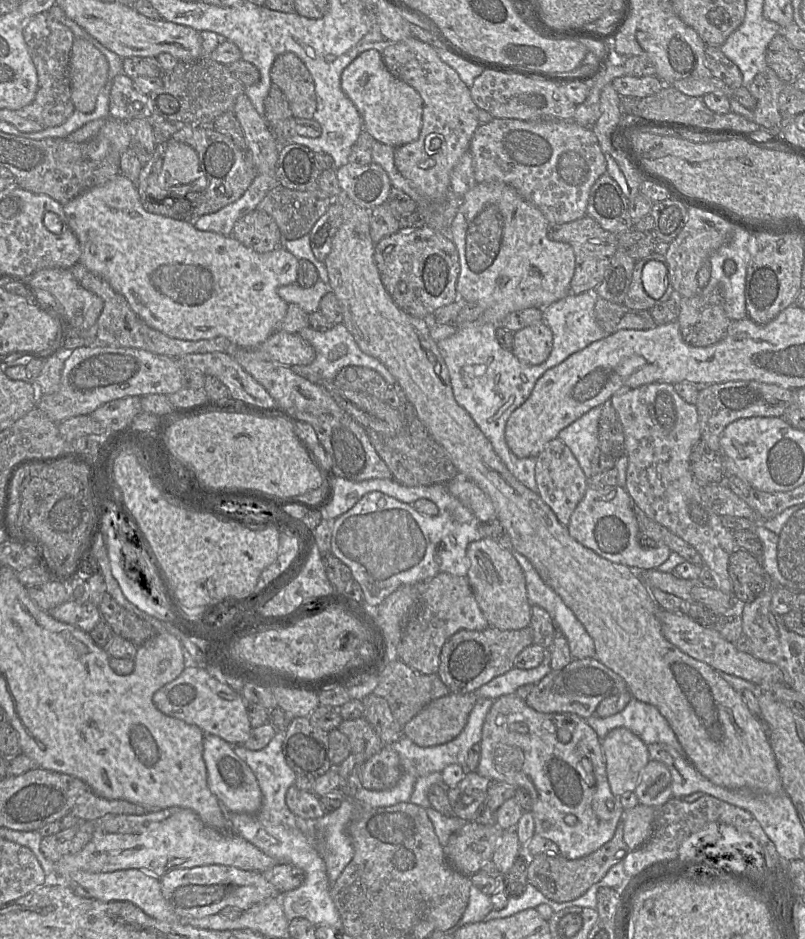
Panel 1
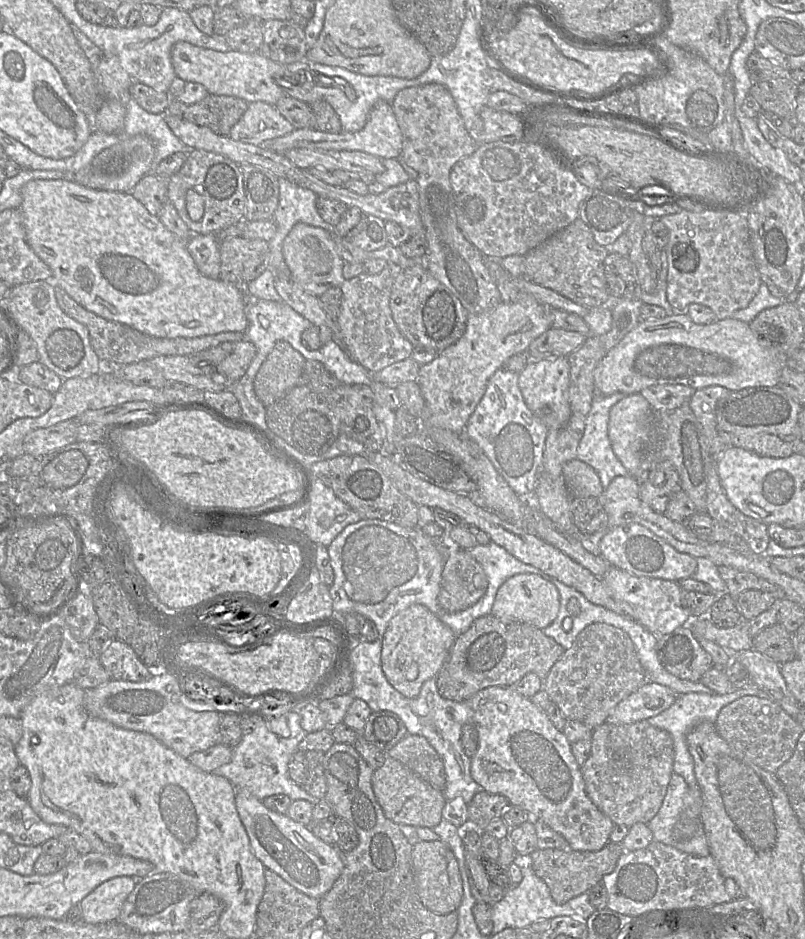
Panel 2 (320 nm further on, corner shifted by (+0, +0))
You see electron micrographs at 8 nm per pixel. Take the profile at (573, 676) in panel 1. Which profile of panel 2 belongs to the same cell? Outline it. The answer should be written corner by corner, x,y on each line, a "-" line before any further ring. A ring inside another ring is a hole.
646,682
636,692
623,699
606,719
608,724
632,724
657,716
668,709
678,694
666,685

